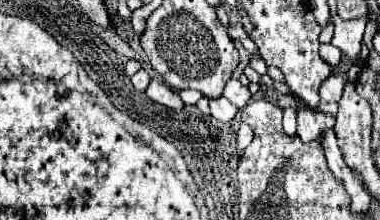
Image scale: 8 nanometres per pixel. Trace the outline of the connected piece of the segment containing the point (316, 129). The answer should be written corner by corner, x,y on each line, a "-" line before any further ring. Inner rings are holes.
305,105
297,109
297,135
305,143
319,139
321,133
333,129
333,125
335,125
335,117
329,113
319,113

